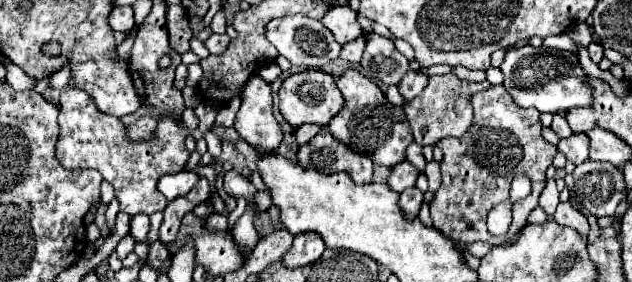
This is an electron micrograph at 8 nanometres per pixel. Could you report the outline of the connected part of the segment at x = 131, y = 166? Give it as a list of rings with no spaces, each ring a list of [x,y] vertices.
[[[70,87],[60,95],[60,137],[56,145],[56,157],[66,169],[96,169],[102,177],[114,187],[116,199],[120,201],[120,211],[134,215],[138,211],[152,215],[154,211],[164,209],[164,197],[156,189],[156,183],[162,175],[182,171],[190,151],[184,147],[186,131],[178,127],[174,121],[160,121],[160,129],[152,141],[144,141],[144,145],[128,145],[124,141],[124,125],[118,117],[104,115],[92,105],[92,99]]]

